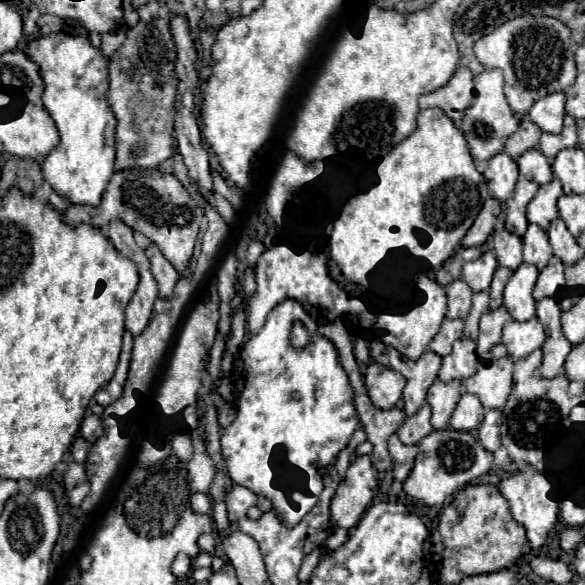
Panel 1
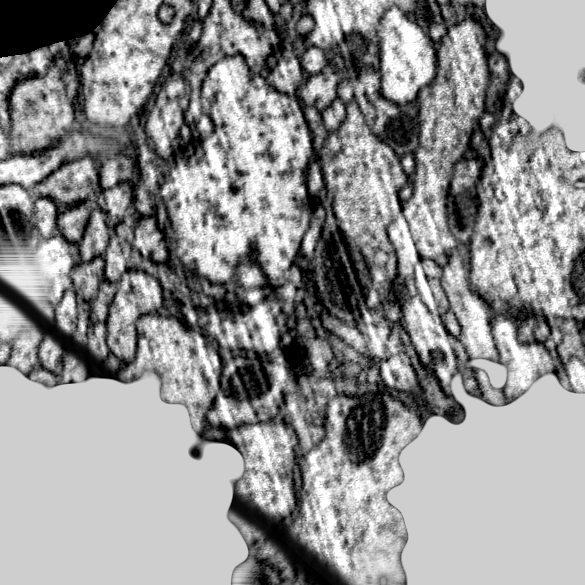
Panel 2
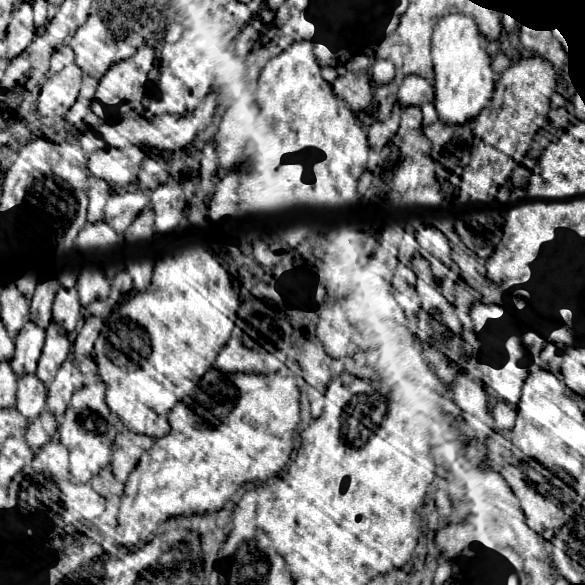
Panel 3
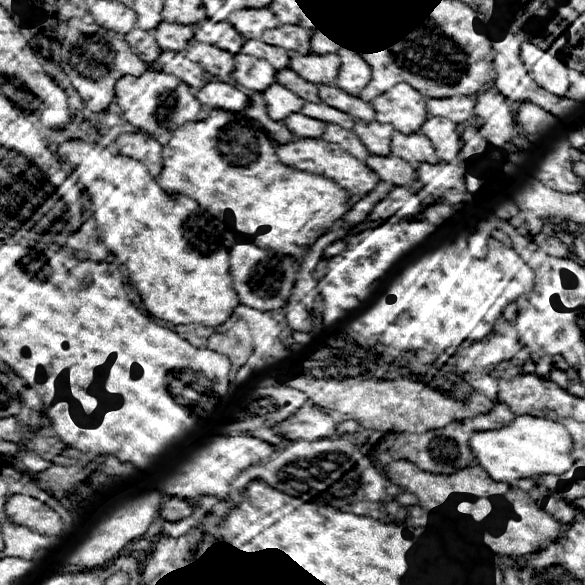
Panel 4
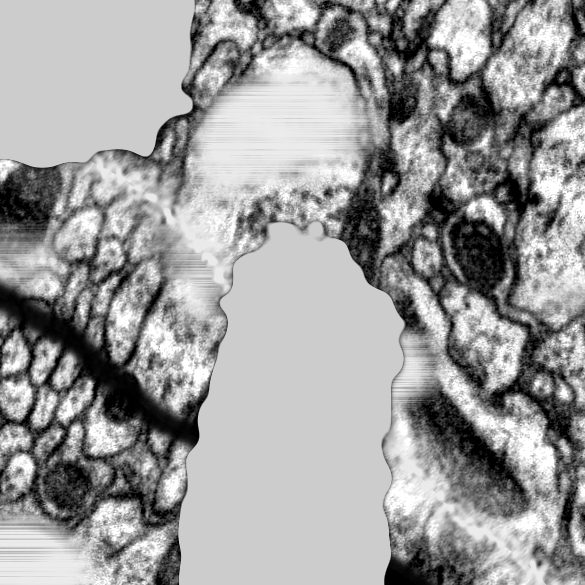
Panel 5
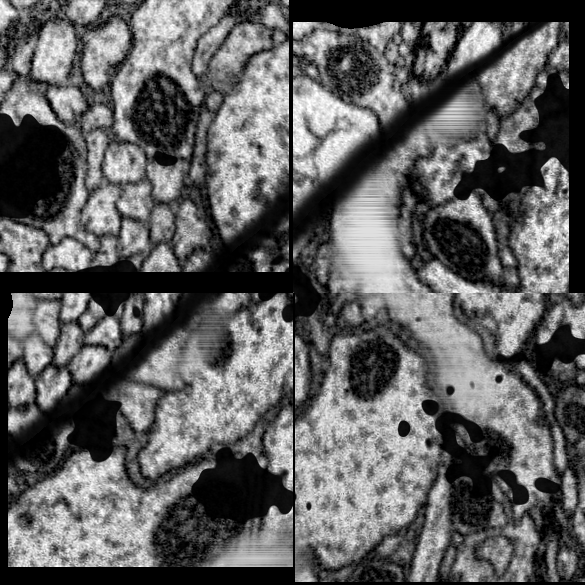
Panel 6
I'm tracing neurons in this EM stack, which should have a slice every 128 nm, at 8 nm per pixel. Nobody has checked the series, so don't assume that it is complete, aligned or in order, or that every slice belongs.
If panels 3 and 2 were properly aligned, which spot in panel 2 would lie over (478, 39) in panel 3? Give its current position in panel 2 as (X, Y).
(406, 1)

